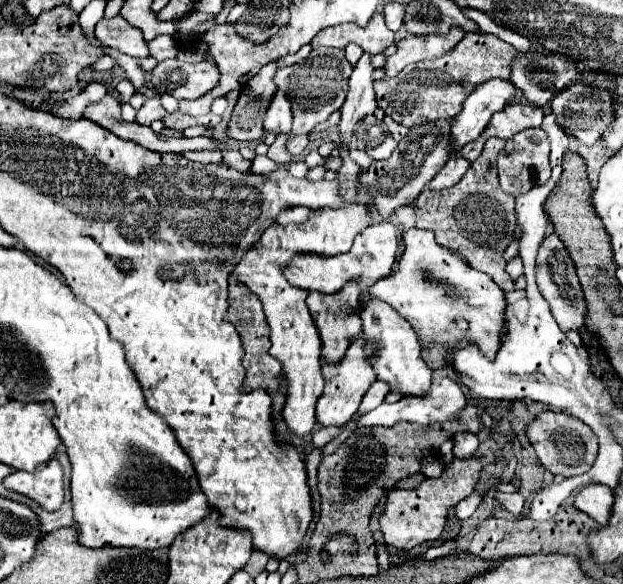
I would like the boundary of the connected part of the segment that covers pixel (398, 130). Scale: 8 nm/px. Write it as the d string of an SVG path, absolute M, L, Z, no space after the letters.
M388 115L384 117L383 121L388 127L388 130L390 131L390 133L392 134L392 137L397 141L400 141L404 137L406 137L406 135L408 134L410 130L409 128L404 127L403 125L400 125L399 123L396 123Z

